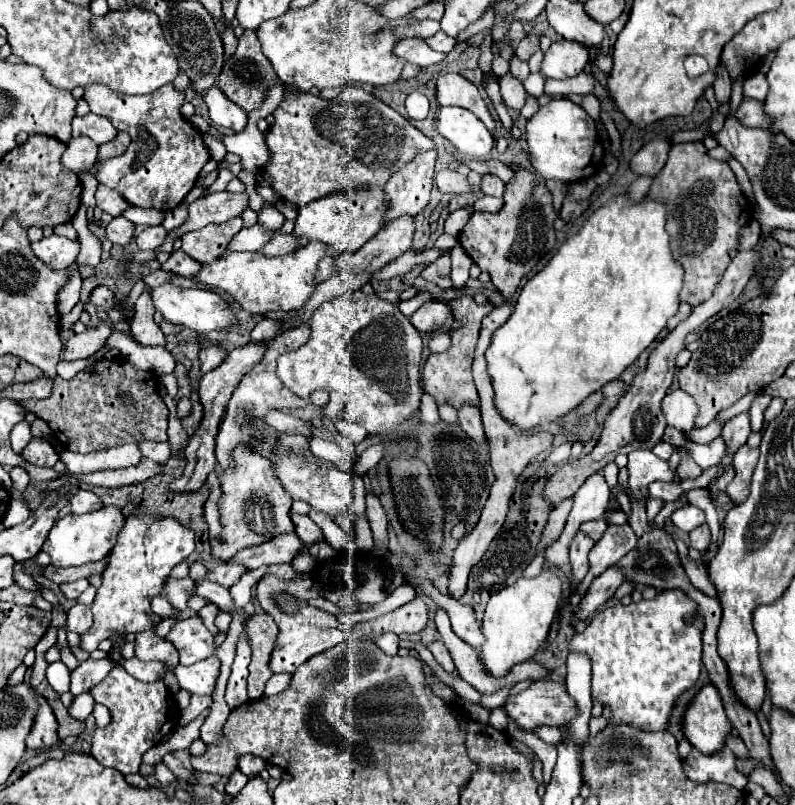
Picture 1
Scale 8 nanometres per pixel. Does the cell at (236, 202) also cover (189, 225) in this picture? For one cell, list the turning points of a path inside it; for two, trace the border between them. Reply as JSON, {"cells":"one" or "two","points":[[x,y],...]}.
{"cells":"one","points":[[214,216]]}

